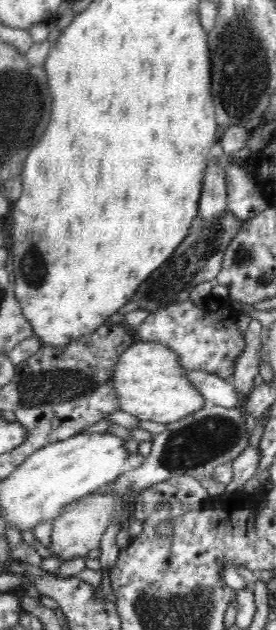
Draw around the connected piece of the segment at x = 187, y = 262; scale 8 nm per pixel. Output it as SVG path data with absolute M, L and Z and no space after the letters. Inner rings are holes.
M228 209L213 220L202 220L200 216L196 216L182 244L138 289L138 293L130 301L136 301L138 308L154 313L160 308L188 300L194 286L216 280L224 261L224 253L240 227L242 227L242 220L234 216Z

